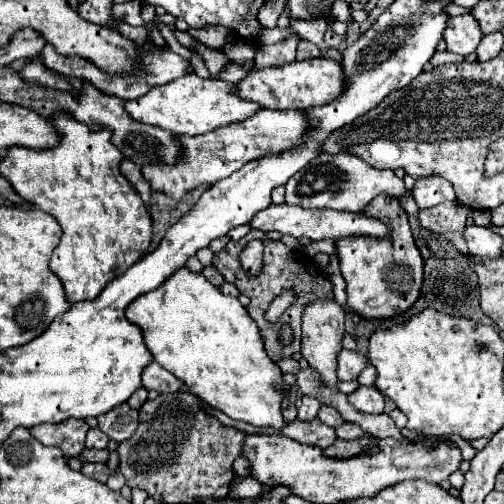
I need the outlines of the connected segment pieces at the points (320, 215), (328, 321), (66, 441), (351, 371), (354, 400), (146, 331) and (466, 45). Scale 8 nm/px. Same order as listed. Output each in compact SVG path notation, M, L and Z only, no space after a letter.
M280 204L280 206L270 206L264 212L258 212L252 222L252 228L268 232L268 230L276 230L280 234L290 234L294 238L310 238L310 240L324 240L324 238L348 238L348 236L374 236L374 238L386 238L388 236L388 228L384 222L370 218L362 212L336 212L336 210L306 210L306 208L296 208L296 206L288 206L288 204Z
M318 300L308 304L302 316L302 356L308 360L310 368L320 376L322 384L328 388L338 388L336 380L336 352L340 352L344 340L344 310L334 300Z
M66 420L60 424L40 424L30 434L46 446L58 446L66 458L72 458L84 450L88 424L84 420Z
M342 350L338 354L338 378L342 382L348 380L356 380L358 374L366 368L368 358L362 352L354 352L354 350Z
M360 386L356 392L348 396L348 402L366 414L382 414L384 412L384 396L378 388L374 386Z
M180 268L160 288L136 298L128 306L126 316L142 328L144 342L154 360L168 372L172 372L178 380L182 380L184 386L202 402L216 410L222 410L234 420L244 420L254 426L286 426L286 420L282 416L282 398L286 390L282 370L268 358L260 330L248 316L246 308L238 302L238 298L224 296L202 274L192 274L188 268Z
M462 14L462 16L452 16L448 20L444 40L448 46L448 52L454 54L472 54L480 40L484 38L484 32L480 32L480 26L476 24L476 18L472 14Z

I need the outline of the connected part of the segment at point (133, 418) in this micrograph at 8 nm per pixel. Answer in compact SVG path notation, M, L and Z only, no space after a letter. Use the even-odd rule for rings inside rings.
M120 404L118 408L98 416L98 428L110 436L110 440L122 442L134 434L138 426L138 410L132 410L128 404Z

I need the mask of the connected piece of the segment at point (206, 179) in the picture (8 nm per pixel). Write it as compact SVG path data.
M258 110L250 120L240 124L230 124L220 130L212 130L200 136L178 136L182 142L182 158L174 164L154 164L144 166L142 174L150 182L152 190L164 192L174 200L180 200L188 190L200 184L214 184L220 178L228 178L232 172L242 168L246 162L252 162L262 156L288 152L290 148L298 148L304 144L304 134L308 130L308 122L304 112L282 112L282 110Z

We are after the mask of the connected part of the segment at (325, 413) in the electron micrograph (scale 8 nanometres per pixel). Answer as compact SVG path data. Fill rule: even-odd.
M320 408L320 412L318 412L318 418L320 418L324 424L332 426L332 428L340 428L340 426L344 424L342 416L340 416L340 414L338 414L334 408Z

